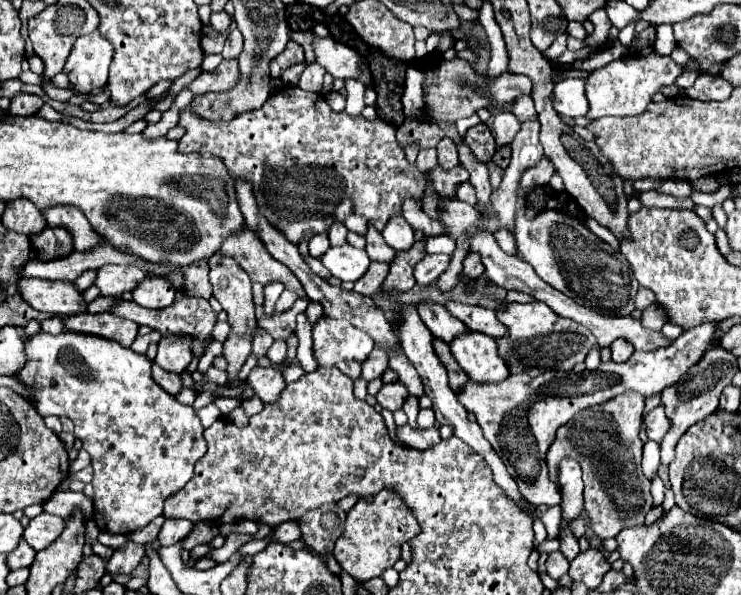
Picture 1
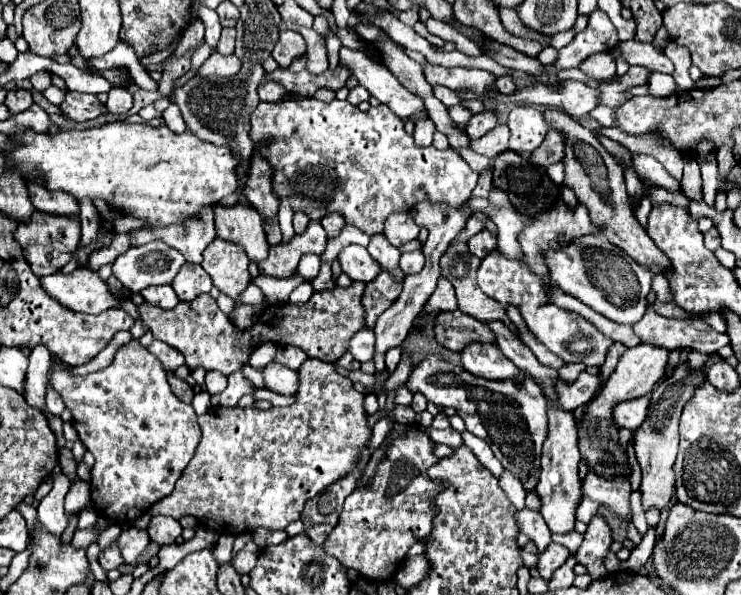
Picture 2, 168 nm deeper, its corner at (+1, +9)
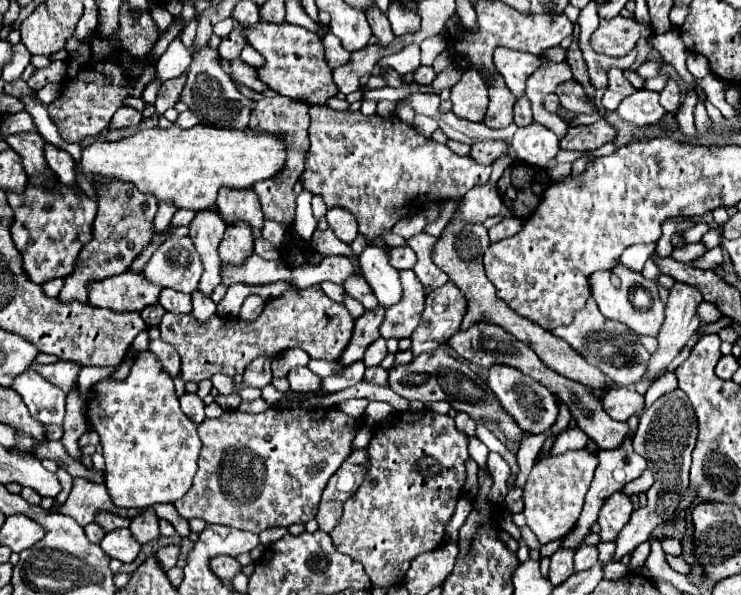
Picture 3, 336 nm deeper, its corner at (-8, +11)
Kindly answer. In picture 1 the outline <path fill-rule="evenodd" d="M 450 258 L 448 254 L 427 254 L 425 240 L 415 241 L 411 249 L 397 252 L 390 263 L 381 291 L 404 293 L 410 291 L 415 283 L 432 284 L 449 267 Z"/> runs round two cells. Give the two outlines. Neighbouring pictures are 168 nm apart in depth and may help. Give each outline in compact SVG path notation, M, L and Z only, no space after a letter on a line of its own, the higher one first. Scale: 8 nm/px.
M425 240L415 241L411 249L397 252L390 263L390 268L381 291L386 293L404 293L410 291L415 285L413 277L414 266L425 257Z
M427 254L414 266L413 277L418 285L434 283L449 267L451 255Z

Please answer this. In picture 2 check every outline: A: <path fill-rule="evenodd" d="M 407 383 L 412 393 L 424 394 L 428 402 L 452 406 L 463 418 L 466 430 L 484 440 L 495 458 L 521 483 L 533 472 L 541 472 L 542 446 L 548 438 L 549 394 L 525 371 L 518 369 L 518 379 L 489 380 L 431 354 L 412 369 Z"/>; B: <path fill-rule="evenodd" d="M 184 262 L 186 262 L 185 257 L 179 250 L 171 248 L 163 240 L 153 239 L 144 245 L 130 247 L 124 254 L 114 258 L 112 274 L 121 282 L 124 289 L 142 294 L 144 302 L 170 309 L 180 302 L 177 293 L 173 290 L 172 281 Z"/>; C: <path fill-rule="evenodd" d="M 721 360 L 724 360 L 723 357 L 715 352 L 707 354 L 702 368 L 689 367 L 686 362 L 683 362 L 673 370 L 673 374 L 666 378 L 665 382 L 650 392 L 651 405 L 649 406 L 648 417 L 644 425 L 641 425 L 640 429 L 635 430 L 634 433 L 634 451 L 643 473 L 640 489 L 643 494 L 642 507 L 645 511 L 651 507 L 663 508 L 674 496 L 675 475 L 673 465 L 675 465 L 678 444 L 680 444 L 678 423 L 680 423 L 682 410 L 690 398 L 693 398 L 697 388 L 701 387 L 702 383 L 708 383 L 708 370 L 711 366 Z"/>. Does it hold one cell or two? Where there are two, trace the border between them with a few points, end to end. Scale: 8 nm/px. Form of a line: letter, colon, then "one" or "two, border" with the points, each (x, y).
A: one
B: two, border (171, 284), (148, 285), (139, 292)
C: one

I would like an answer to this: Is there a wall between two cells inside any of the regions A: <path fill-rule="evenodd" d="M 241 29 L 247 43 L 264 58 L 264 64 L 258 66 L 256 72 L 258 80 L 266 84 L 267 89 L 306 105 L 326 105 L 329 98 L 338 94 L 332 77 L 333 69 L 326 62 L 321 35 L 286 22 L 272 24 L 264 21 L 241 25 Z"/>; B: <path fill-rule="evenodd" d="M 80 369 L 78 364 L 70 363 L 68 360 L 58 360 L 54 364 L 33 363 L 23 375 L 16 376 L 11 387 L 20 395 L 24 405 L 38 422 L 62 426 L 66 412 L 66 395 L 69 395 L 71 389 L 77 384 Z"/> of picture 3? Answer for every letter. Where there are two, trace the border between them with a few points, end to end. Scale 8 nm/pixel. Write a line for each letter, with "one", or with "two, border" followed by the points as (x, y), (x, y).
A: one
B: two, border (32, 366), (44, 379), (57, 386), (65, 395)

